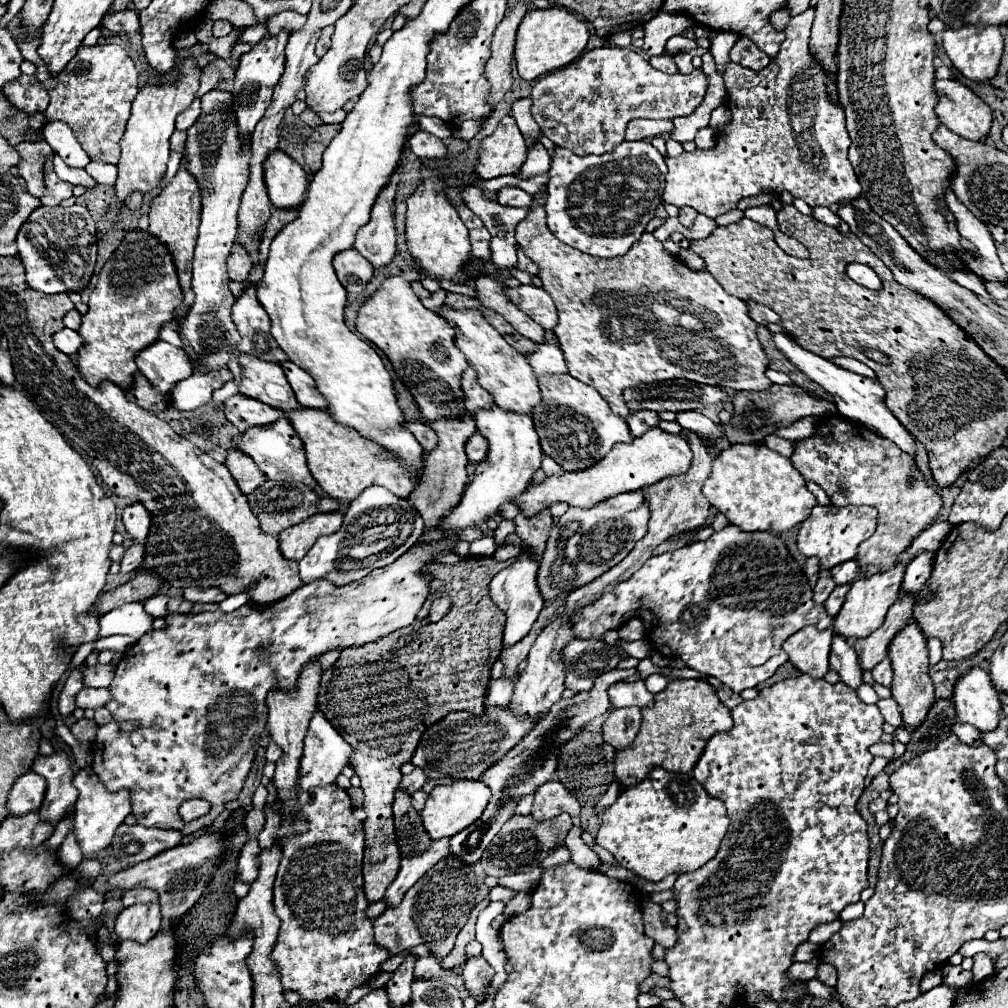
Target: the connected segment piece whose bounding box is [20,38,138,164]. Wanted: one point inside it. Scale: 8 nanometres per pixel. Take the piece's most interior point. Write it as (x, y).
(94, 95)

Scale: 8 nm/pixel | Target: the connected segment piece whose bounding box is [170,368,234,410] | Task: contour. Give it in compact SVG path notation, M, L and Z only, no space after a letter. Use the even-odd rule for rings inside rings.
M228 368L214 370L208 374L192 374L190 378L178 382L172 388L172 406L176 410L196 410L208 404L212 400L212 392L222 388L230 380L234 380L234 376Z

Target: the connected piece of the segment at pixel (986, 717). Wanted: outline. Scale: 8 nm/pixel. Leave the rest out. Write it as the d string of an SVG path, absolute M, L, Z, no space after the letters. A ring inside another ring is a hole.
M974 666L954 684L952 702L960 722L976 726L980 732L994 730L1000 720L1000 700L986 670Z

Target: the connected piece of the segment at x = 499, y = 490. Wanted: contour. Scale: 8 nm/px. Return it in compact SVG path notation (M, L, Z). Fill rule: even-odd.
M492 406L488 410L484 408L478 410L474 414L474 420L482 436L486 436L486 440L490 442L490 450L488 450L488 456L482 462L478 462L476 476L466 486L460 504L452 508L452 512L442 520L440 528L446 532L474 528L478 522L484 522L490 516L494 516L500 504L514 500L514 496L518 496L518 492L522 492L522 488L530 484L532 474L540 468L542 448L540 448L532 418L528 414L518 414L518 412L504 410L500 406Z

